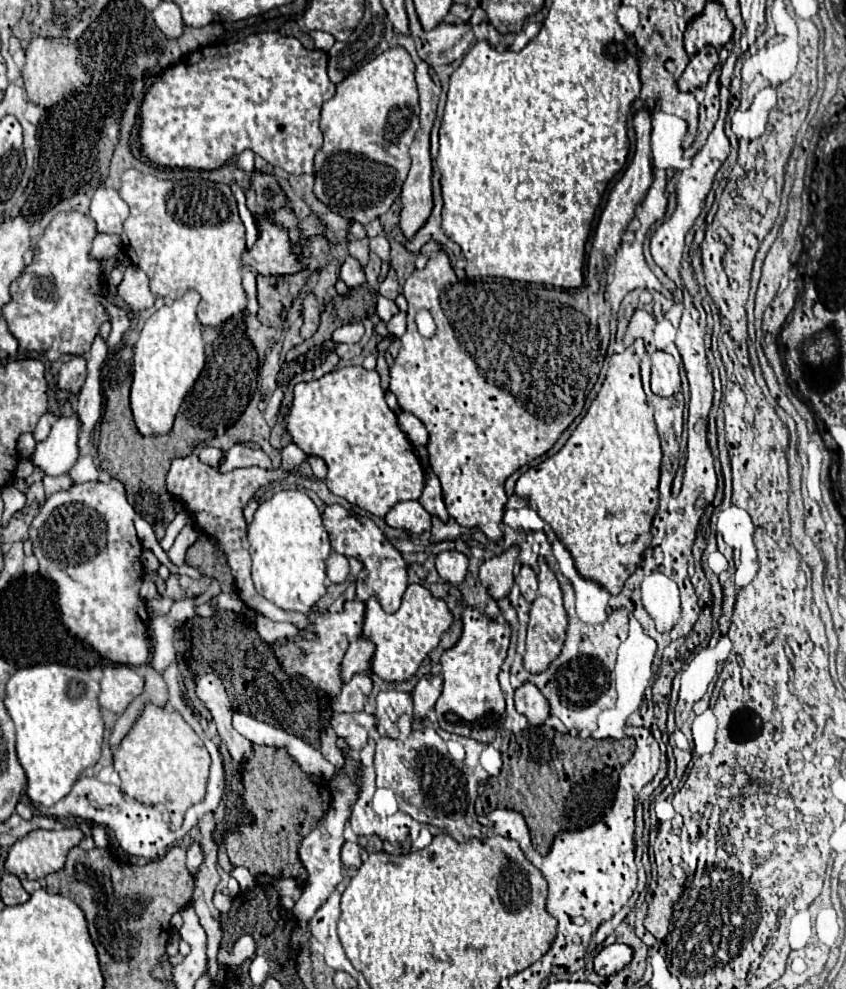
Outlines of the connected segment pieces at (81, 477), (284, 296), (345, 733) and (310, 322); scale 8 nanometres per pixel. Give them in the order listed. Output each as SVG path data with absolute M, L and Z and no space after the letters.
M85 455L81 457L75 467L71 469L71 477L73 477L73 483L85 483L85 481L95 481L99 477L101 469L95 465L93 457L91 455Z
M303 269L301 275L295 275L293 279L277 285L275 289L269 287L269 279L257 279L257 299L259 299L259 321L271 327L281 325L281 311L291 305L291 301L297 297L299 289L303 287L305 279L309 277L309 269Z
M365 711L361 713L339 713L333 715L331 725L335 733L347 741L347 745L355 751L363 749L367 743L367 733L371 727L375 727L377 719Z
M309 291L303 301L303 317L305 317L305 323L301 327L301 337L309 339L319 327L319 303L313 291Z

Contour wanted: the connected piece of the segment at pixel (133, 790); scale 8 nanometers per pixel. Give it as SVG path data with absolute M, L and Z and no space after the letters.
M147 705L115 749L113 765L121 777L121 791L141 803L165 805L171 815L171 829L177 829L183 823L185 811L205 797L211 757L181 713L167 707Z

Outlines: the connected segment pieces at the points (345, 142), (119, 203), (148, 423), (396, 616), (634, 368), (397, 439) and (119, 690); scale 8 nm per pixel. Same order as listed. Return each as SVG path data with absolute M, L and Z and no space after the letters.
M391 47L387 49L385 53L381 53L379 57L375 57L373 61L369 61L367 65L363 65L359 71L347 75L339 85L337 85L337 93L333 99L325 101L323 103L323 109L321 109L321 131L323 131L323 147L321 151L317 153L317 159L315 159L315 195L319 201L323 201L331 211L339 213L341 217L345 219L351 219L351 221L359 221L361 225L367 225L369 221L377 219L379 215L387 213L389 207L393 205L393 201L399 197L401 193L401 185L405 181L405 175L409 171L409 165L411 165L411 157L409 157L409 147L413 143L413 137L419 129L419 93L417 93L417 83L415 83L415 63L411 61L409 53L403 49L403 47Z
M101 185L93 193L89 215L95 219L99 233L119 235L125 219L129 217L129 205L115 189Z
M189 291L181 299L163 305L147 319L135 343L131 409L141 435L165 435L171 431L183 397L205 367L205 343L195 315L197 303L199 295Z
M417 583L407 587L401 607L393 615L385 613L381 605L377 603L377 599L369 599L367 611L365 611L363 635L375 643L375 661L371 665L371 671L375 671L383 681L399 683L409 679L411 675L417 673L427 653L437 647L441 631L449 629L451 621L453 617L449 615L445 601L435 599L423 585L417 585Z
M635 339L633 345L627 347L623 353L611 355L609 371L601 391L589 405L585 417L571 433L563 449L553 457L545 459L541 465L527 469L519 479L519 487L515 487L515 493L525 499L530 507L535 507L537 513L561 537L581 577L601 583L611 595L617 595L623 589L627 577L637 569L641 553L649 547L651 523L659 503L657 483L661 447L653 421L653 405L645 397L639 375L639 363L643 353L643 339Z
M361 365L343 367L323 375L317 381L297 383L293 389L293 405L287 417L287 433L291 441L303 449L307 455L321 457L327 467L327 487L333 495L347 499L351 505L357 505L371 515L385 517L385 513L399 501L419 499L425 473L413 453L411 443L397 427L395 413L387 407L385 395L381 389L381 377L377 371L367 371Z
M107 665L101 679L99 705L121 715L127 705L143 691L143 677L127 665Z

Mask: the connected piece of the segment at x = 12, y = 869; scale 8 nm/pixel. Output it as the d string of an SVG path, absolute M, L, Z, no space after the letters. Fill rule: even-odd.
M63 827L63 829L53 829L53 831L35 829L9 847L7 859L5 859L5 869L19 879L41 879L53 871L59 871L65 865L67 853L75 845L79 845L81 839L83 839L83 831L77 827Z

